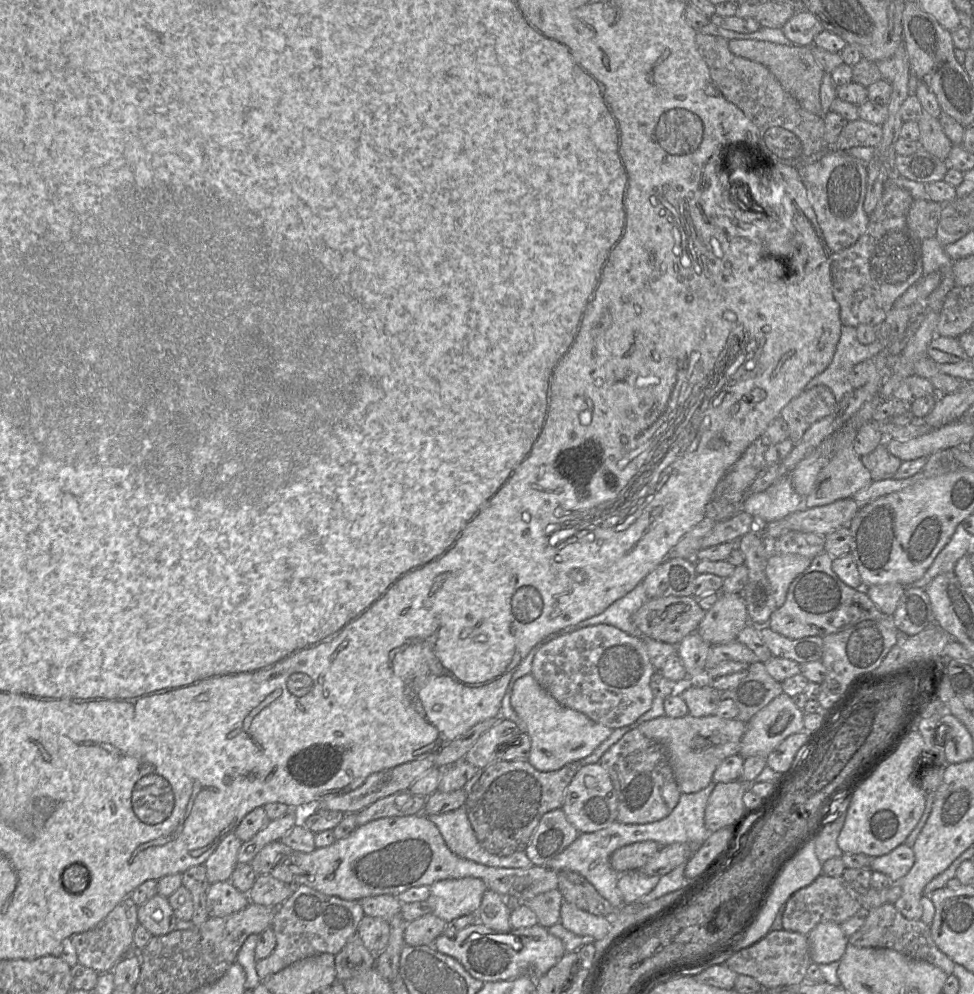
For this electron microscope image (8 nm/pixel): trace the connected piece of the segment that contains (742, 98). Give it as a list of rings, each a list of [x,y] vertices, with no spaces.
[[[697,32],[696,44],[698,51],[708,66],[713,83],[724,97],[738,106],[758,128],[757,150],[754,147],[738,146],[736,159],[741,152],[745,152],[752,159],[756,159],[753,168],[783,163],[795,167],[809,164],[819,158],[826,149],[823,115],[816,115],[804,109],[801,104],[787,92],[776,77],[761,63],[733,54],[728,47],[729,40],[722,36]]]

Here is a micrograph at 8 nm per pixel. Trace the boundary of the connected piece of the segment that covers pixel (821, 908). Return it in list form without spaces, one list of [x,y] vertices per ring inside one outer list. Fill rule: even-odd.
[[[822,873],[810,885],[799,889],[787,900],[782,914],[782,928],[808,935],[821,922],[845,922],[861,907],[861,895],[849,886],[842,876],[831,877]]]

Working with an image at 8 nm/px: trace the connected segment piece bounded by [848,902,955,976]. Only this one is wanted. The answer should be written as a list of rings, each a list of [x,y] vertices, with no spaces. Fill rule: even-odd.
[[[892,903],[871,909],[865,923],[853,935],[848,943],[855,947],[893,949],[911,959],[928,962],[942,969],[948,976],[952,975],[955,963],[946,956],[935,944],[930,925],[919,920],[905,918]]]

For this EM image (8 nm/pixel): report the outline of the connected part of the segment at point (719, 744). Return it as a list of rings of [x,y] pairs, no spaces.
[[[717,715],[694,717],[661,716],[638,726],[646,737],[659,742],[665,749],[681,793],[694,793],[705,788],[720,763],[740,751],[740,741],[747,723],[737,718],[724,719]]]

